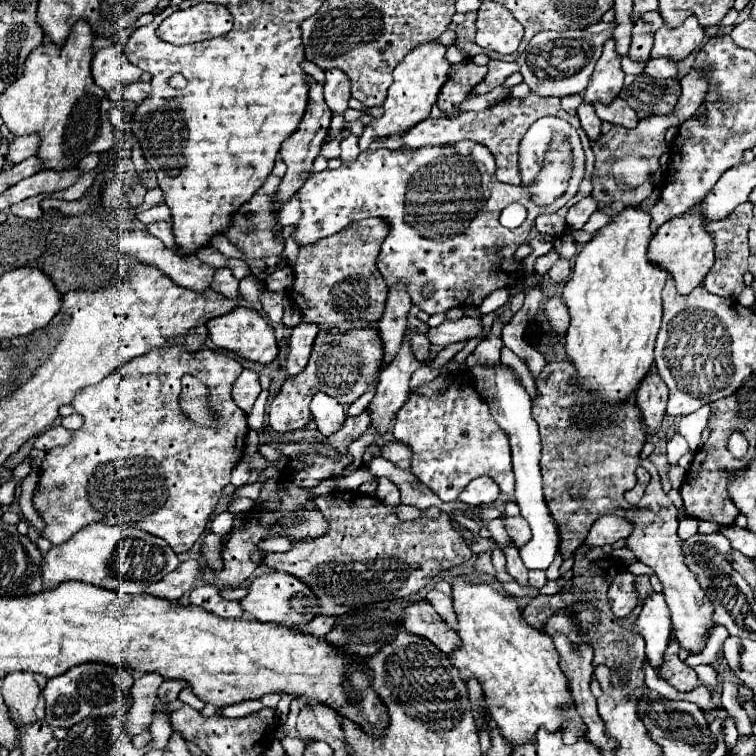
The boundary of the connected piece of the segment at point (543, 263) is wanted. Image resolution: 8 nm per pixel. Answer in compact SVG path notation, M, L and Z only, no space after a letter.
M552 249L552 251L548 251L546 255L542 255L542 257L538 257L538 261L536 261L536 273L540 273L540 275L546 275L548 271L550 271L550 267L554 265L558 261L558 253Z

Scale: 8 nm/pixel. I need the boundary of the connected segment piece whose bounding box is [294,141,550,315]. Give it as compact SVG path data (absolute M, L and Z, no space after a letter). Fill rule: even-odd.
M460 141L442 147L426 149L376 149L362 151L354 165L342 165L340 169L324 169L318 175L312 175L298 191L302 203L302 219L296 225L294 237L298 245L316 243L318 239L330 237L354 221L368 217L382 217L390 225L390 233L382 243L378 257L378 269L384 275L388 287L396 281L406 281L412 303L420 305L426 313L434 315L448 311L452 307L480 305L480 301L492 293L492 289L510 287L520 281L522 265L512 261L514 251L526 241L530 227L534 225L536 215L550 213L540 209L532 197L530 187L508 185L496 179L494 157L488 147L474 141ZM438 157L454 157L458 161L436 161ZM510 203L520 203L528 209L526 221L518 229L506 229L498 223L498 215ZM432 283L434 293L430 297L422 295L422 287Z

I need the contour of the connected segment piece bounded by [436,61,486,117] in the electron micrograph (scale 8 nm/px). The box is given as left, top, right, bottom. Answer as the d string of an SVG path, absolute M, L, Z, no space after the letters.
M462 61L454 65L452 77L448 77L448 85L444 85L438 107L444 111L446 117L460 115L460 103L468 99L474 87L486 77L486 67L478 67L472 61Z

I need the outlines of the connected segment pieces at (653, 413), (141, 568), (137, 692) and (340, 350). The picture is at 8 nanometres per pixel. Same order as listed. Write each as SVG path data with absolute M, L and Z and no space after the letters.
M650 371L636 389L636 403L642 409L648 433L656 433L662 417L666 415L666 401L668 401L668 387L660 379L658 373Z
M88 525L64 545L52 547L44 557L44 587L52 589L66 581L82 581L120 593L142 593L152 581L160 581L178 567L178 555L172 547L150 533L120 529L112 525Z
M156 673L142 675L134 681L134 685L130 689L134 703L132 703L132 713L128 715L128 723L126 723L128 733L132 737L138 735L142 729L146 729L152 723L152 713L160 705L156 691L162 681L164 681L164 677L156 675Z
M368 325L364 329L348 329L348 331L340 331L338 327L322 329L316 335L312 355L304 371L294 377L288 377L278 397L272 401L268 411L270 427L274 431L294 431L304 427L312 419L308 405L316 391L324 391L336 397L342 405L354 403L368 389L376 387L382 359L384 359L384 345L374 325Z

